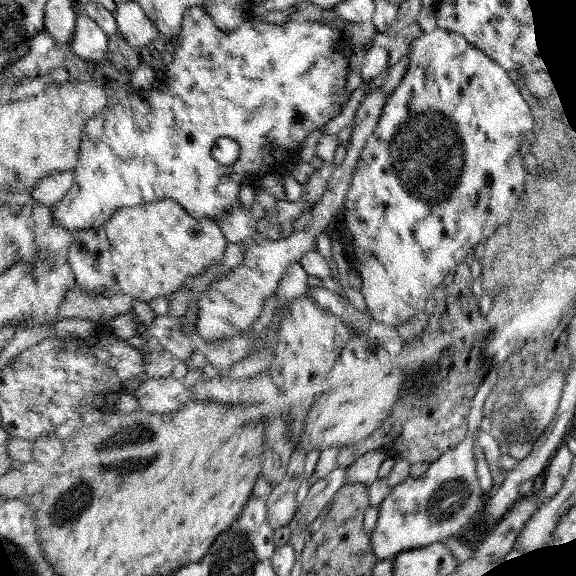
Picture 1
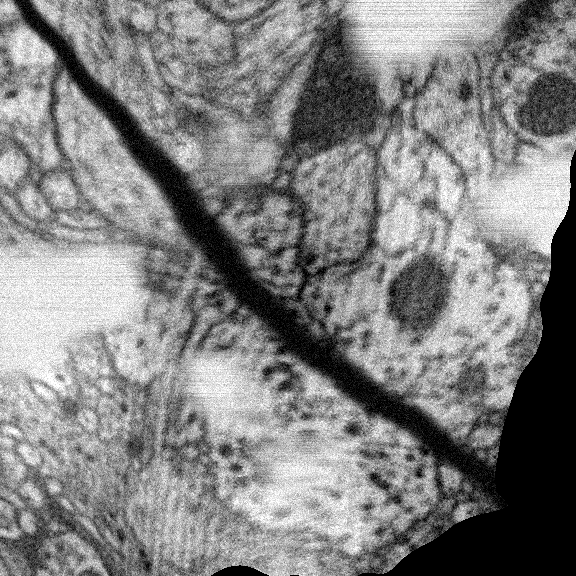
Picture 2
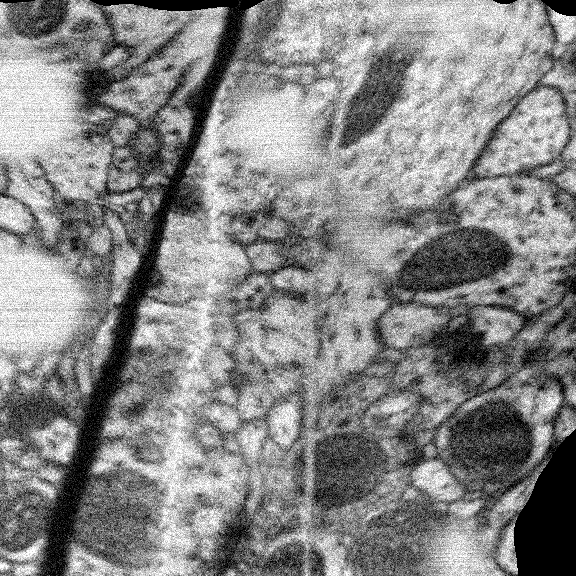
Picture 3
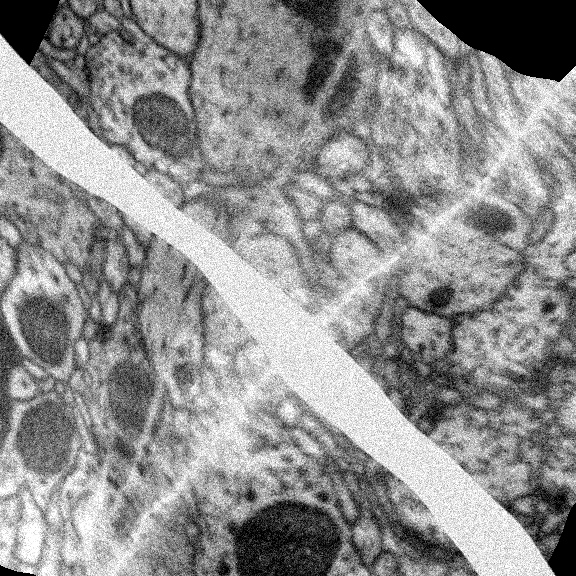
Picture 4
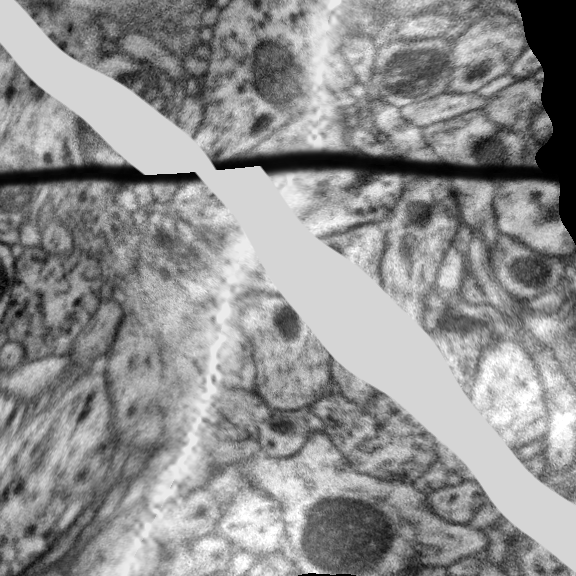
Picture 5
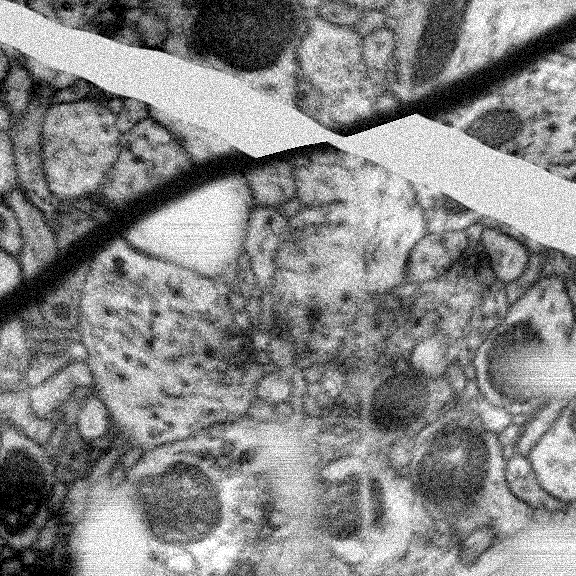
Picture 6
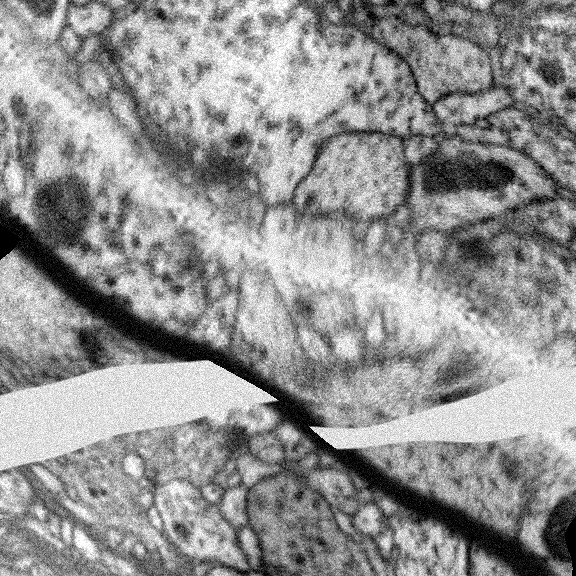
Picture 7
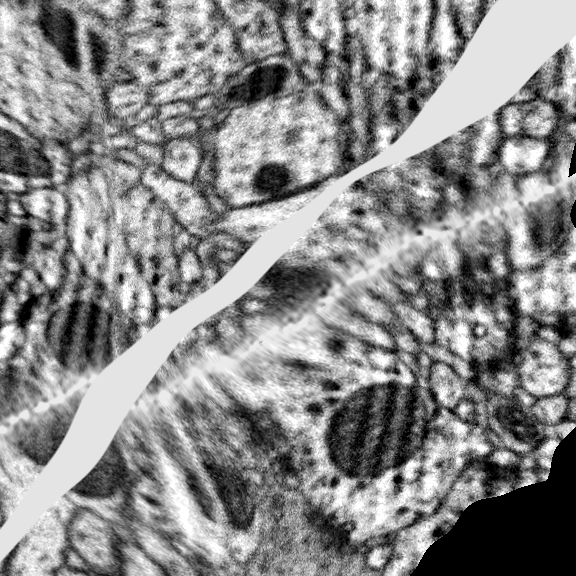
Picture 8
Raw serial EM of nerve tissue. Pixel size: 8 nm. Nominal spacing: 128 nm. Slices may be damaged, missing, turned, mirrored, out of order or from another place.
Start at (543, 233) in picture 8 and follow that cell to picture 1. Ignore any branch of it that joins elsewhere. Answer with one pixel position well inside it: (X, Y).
(132, 21)

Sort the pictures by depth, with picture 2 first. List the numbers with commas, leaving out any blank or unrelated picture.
2, 7, 1, 4, 8, 3, 6, 5

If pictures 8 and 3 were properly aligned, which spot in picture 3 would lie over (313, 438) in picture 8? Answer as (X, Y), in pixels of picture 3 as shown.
(199, 542)

